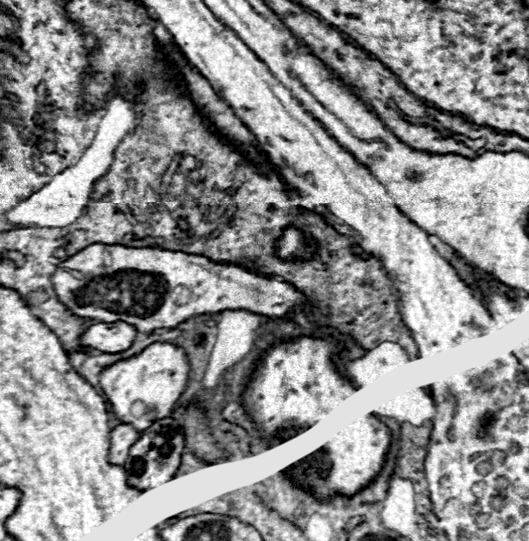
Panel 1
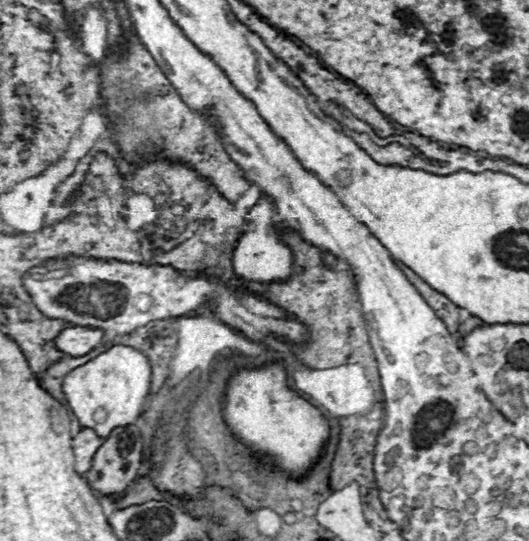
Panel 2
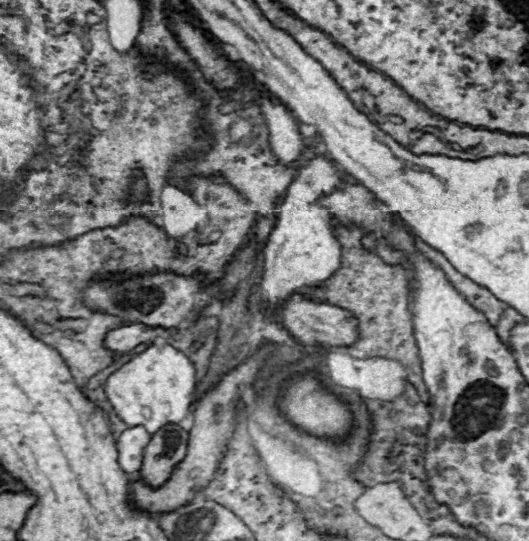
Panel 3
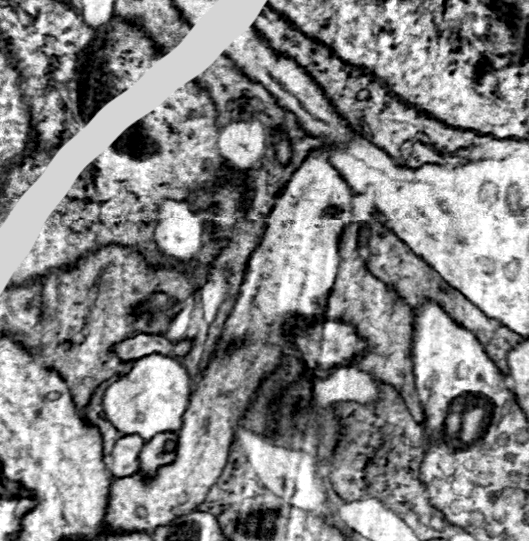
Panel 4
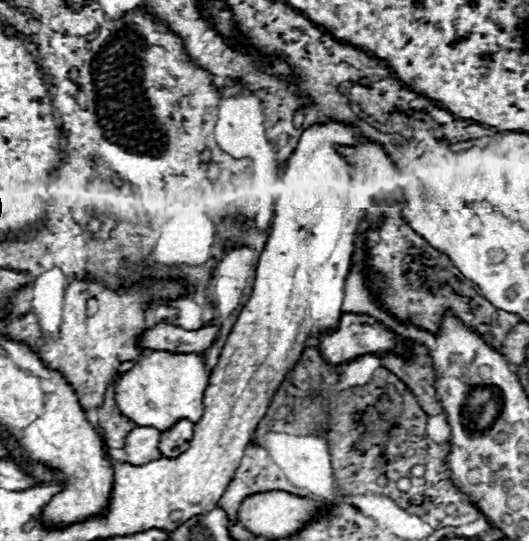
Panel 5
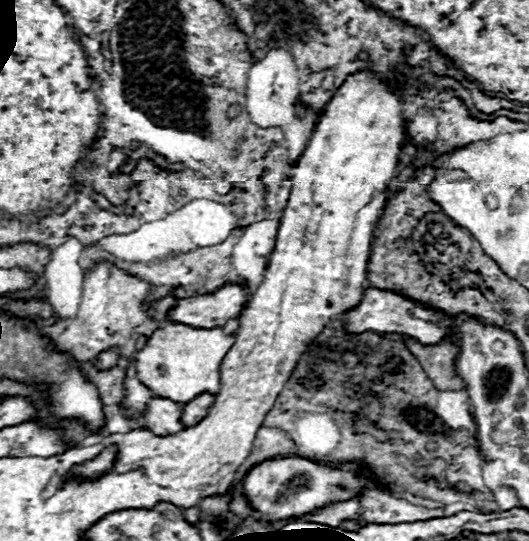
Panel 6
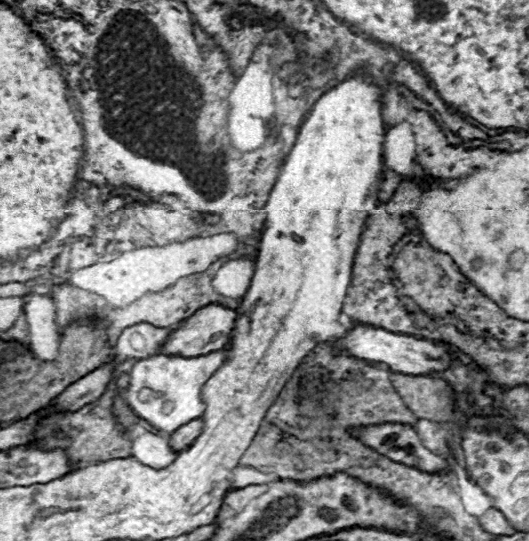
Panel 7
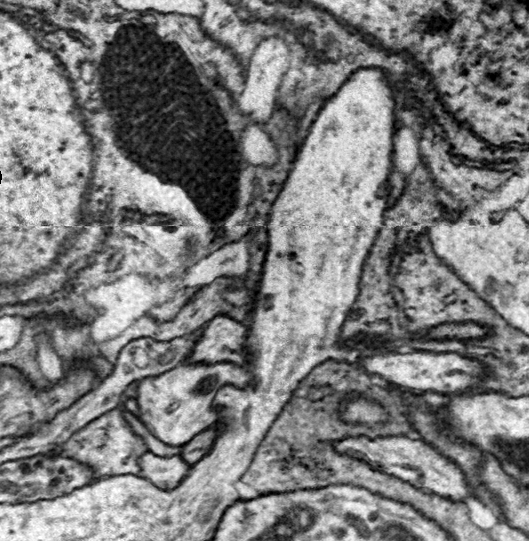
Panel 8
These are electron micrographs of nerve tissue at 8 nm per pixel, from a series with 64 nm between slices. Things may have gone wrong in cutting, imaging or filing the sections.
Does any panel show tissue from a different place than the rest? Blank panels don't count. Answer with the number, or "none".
none

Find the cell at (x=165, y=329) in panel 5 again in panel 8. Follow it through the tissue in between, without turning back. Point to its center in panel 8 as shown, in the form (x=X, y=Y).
(x=222, y=341)

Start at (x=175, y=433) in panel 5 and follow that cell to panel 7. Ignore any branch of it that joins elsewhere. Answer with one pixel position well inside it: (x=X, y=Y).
(x=186, y=435)

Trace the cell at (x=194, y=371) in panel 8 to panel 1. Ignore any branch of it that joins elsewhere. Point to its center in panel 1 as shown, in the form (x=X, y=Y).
(x=156, y=378)

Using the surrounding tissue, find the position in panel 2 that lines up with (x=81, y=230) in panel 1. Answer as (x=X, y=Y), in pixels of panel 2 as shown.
(x=47, y=234)

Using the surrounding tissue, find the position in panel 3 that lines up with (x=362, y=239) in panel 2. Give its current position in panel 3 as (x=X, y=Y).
(x=399, y=229)

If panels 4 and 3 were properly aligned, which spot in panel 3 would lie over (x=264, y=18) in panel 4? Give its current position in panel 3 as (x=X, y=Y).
(x=260, y=2)

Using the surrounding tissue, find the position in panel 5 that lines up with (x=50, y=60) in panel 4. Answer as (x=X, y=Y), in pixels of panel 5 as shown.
(x=70, y=70)

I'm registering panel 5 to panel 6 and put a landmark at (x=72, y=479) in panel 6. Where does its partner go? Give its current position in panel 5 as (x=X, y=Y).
(x=58, y=510)

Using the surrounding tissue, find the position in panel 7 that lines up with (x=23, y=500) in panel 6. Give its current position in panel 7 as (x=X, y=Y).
(x=5, y=532)

